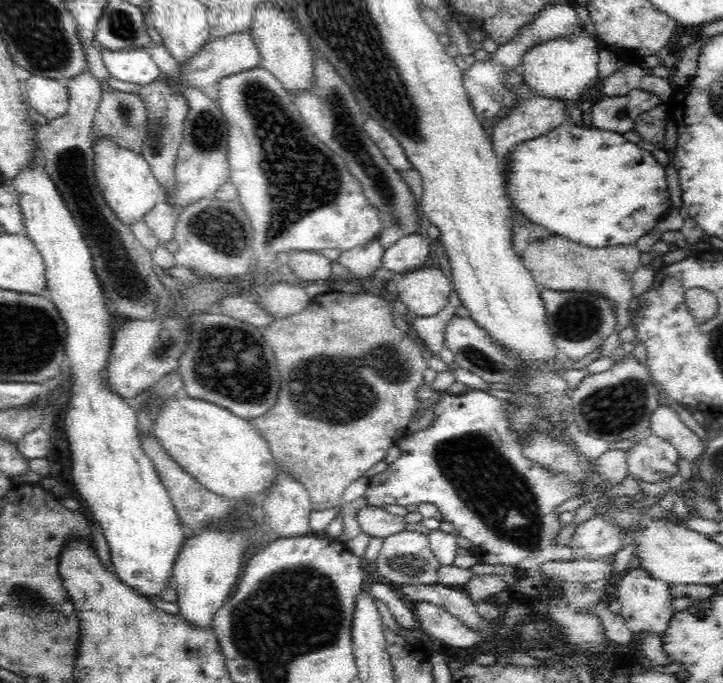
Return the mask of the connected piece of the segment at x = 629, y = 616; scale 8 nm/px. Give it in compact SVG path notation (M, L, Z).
M636 568L628 572L628 574L623 574L617 579L617 583L619 588L616 596L621 604L620 615L626 621L628 629L634 634L632 641L629 643L630 647L641 650L639 642L637 642L639 639L638 634L654 633L662 638L672 615L675 613L670 604L670 601L674 598L670 592L672 585L656 579L650 579L643 568Z

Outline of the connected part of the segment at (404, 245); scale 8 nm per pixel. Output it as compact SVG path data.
M425 236L400 240L382 255L381 267L392 270L397 276L420 269L428 261L428 253L432 242Z

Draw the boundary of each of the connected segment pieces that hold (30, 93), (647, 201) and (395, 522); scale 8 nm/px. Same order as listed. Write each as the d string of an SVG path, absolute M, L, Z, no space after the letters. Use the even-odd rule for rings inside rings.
M31 75L22 89L30 111L45 116L49 122L67 113L70 102L65 82L46 78L44 75Z
M564 122L560 126L548 131L548 134L527 140L515 146L509 152L509 168L505 174L505 189L507 190L507 198L511 201L511 206L515 210L520 210L530 222L548 228L550 232L556 232L558 236L564 236L572 242L588 246L589 248L604 248L610 246L630 246L647 234L656 226L660 218L666 215L673 206L668 193L668 183L666 182L666 172L664 167L658 164L650 151L642 150L636 143L628 141L622 134L618 134L609 130L602 130L594 126L585 127L573 125L570 122Z
M364 506L358 510L358 523L362 533L383 539L405 529L406 525L402 518L372 506Z

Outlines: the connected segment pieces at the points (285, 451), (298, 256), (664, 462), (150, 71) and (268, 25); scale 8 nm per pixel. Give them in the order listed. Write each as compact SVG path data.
M330 290L316 295L309 300L308 306L298 314L290 315L282 320L274 320L272 324L262 329L264 339L276 357L281 383L275 405L259 417L248 420L268 443L271 454L277 465L284 471L294 475L298 482L308 491L312 511L322 511L328 508L341 507L342 495L354 481L364 477L366 472L378 462L384 460L388 450L395 446L406 435L407 426L412 419L412 413L417 410L417 388L425 381L424 373L428 368L427 357L422 345L394 325L390 309L392 304L371 293L348 293L347 291Z
M316 251L291 252L288 258L288 268L301 280L314 283L323 282L333 275L331 261Z
M646 433L627 452L628 475L646 483L662 483L666 476L678 474L676 448L666 440Z
M146 47L120 50L105 48L101 50L101 59L109 74L122 82L147 85L156 81L161 72L150 57L150 49Z
M256 4L256 14L253 15L252 28L249 31L256 42L256 49L260 55L259 65L280 83L288 92L296 91L300 94L313 87L313 54L308 38L300 32L290 18L291 14L276 4Z

